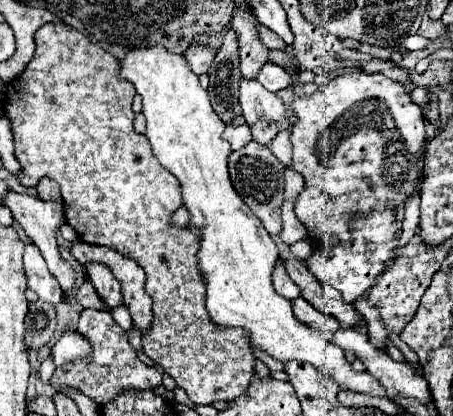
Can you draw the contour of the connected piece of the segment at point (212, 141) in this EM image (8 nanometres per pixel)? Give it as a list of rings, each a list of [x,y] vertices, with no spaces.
[[[152,45],[152,47],[136,47],[130,49],[122,59],[118,59],[118,75],[120,79],[126,79],[134,85],[136,93],[142,97],[142,113],[146,117],[146,137],[152,145],[154,155],[162,163],[164,169],[168,169],[180,183],[182,197],[184,197],[184,207],[190,211],[192,221],[190,227],[200,229],[202,239],[200,239],[200,251],[198,251],[198,261],[200,261],[200,271],[206,279],[206,309],[216,325],[224,327],[242,327],[250,333],[252,345],[260,347],[274,359],[288,363],[288,361],[308,361],[316,365],[320,371],[328,373],[338,381],[342,389],[352,389],[364,395],[384,395],[384,387],[374,379],[370,373],[362,371],[356,373],[350,363],[346,363],[344,351],[332,341],[332,333],[324,331],[314,331],[306,327],[304,323],[296,321],[292,313],[292,305],[288,299],[278,295],[272,287],[272,269],[278,259],[278,247],[272,241],[272,237],[266,233],[262,227],[260,219],[252,215],[250,207],[240,199],[236,189],[232,187],[230,175],[228,175],[228,155],[230,155],[230,143],[222,139],[222,133],[226,129],[226,123],[218,119],[210,105],[208,93],[200,87],[198,77],[192,73],[188,61],[184,55],[174,55],[166,47]]]

